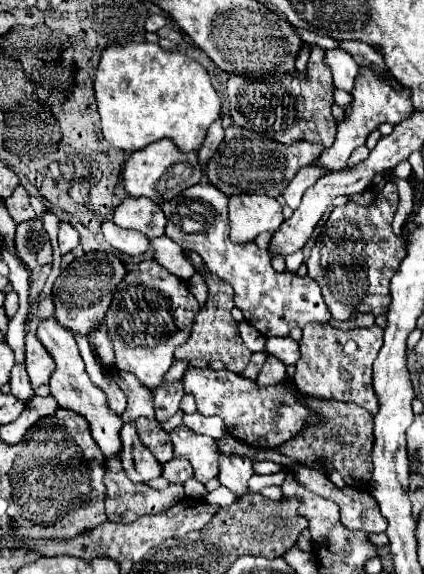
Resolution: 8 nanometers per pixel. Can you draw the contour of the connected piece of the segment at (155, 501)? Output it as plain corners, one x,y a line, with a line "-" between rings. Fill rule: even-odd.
107,457
105,459
105,487
107,487
107,497
105,497
105,513
107,513
107,519
111,523
133,523
137,517
141,515
147,515
147,513
159,513
159,511
165,511
167,507
173,507
179,499
185,497
183,493
183,485
171,485
167,489
153,489
153,487
147,487
147,485
141,485
141,483
133,483
123,467
121,467
121,457

